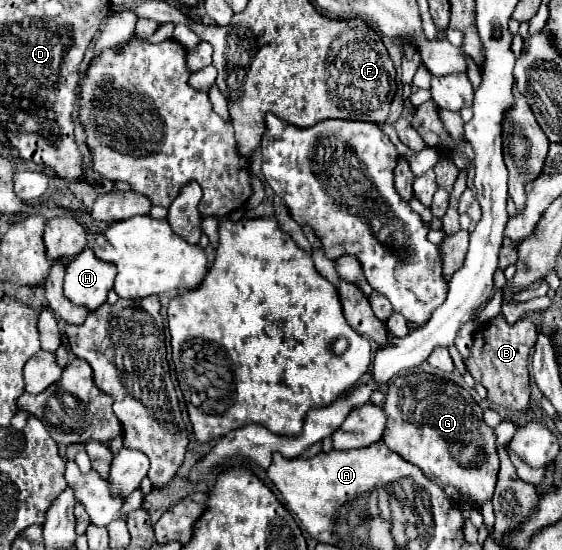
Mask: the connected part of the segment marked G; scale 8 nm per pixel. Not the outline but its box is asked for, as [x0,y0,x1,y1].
[383,374,499,504]

